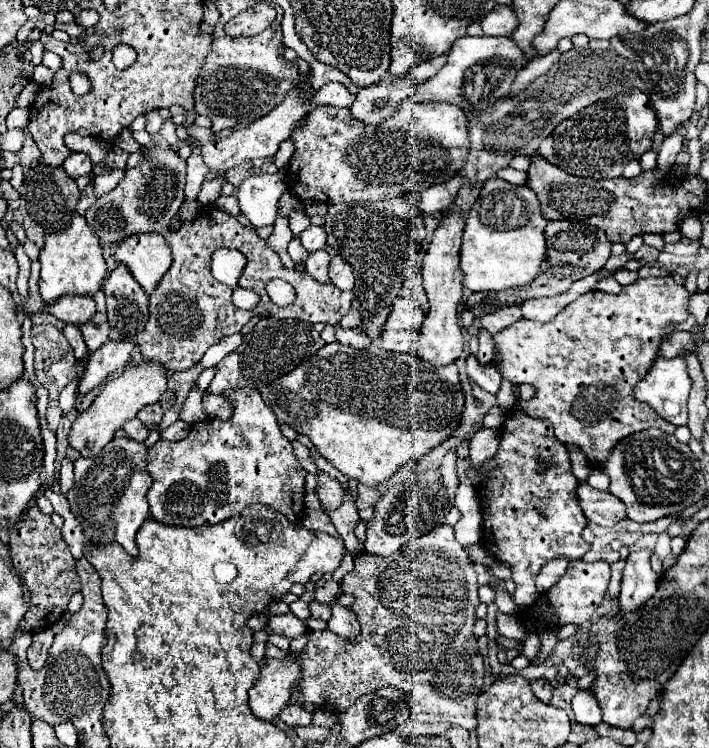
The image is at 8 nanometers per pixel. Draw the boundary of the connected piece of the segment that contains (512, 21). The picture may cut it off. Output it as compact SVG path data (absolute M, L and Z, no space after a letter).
M496 6L482 18L484 36L508 36L518 26L518 18L510 6Z

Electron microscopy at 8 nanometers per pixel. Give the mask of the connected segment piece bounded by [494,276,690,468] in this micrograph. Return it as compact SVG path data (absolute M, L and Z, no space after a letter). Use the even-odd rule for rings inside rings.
M672 276L644 278L624 286L620 294L606 294L600 290L586 292L568 304L552 322L542 324L520 318L512 326L494 334L502 378L512 384L530 384L536 388L536 396L528 402L518 402L514 410L524 410L524 414L532 414L532 418L546 418L552 422L556 438L564 444L580 446L594 468L608 458L612 446L624 436L646 428L660 428L666 434L674 434L676 426L664 422L658 414L652 414L652 408L636 400L632 390L656 362L660 342L676 332L672 326L688 318L688 298L690 292L684 286L678 286Z

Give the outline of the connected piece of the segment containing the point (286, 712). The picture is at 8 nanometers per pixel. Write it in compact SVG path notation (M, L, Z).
M288 704L288 706L284 706L278 716L280 716L280 720L282 720L284 724L288 724L288 726L298 726L298 724L308 726L310 720L312 720L312 714L310 714L304 706L298 706L298 704Z

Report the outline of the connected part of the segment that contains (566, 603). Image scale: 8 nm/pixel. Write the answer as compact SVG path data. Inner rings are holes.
M572 560L568 564L566 574L560 578L556 586L548 590L548 600L552 606L552 612L556 614L560 624L584 624L600 606L600 602L606 596L606 588L610 582L610 564L604 560L596 562L584 562L584 560Z

